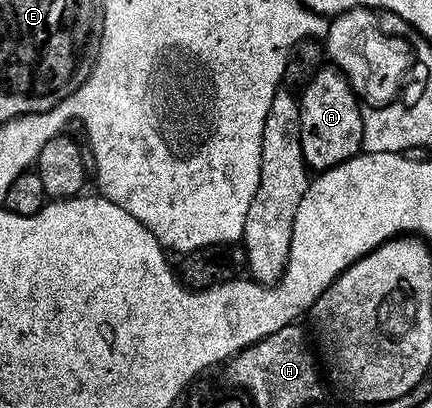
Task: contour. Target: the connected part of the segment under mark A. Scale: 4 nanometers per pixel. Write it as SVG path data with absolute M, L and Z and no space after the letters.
M333 67L322 69L310 80L301 94L302 146L307 166L314 171L335 169L363 152L366 121L362 118L363 102L354 94L350 80Z

